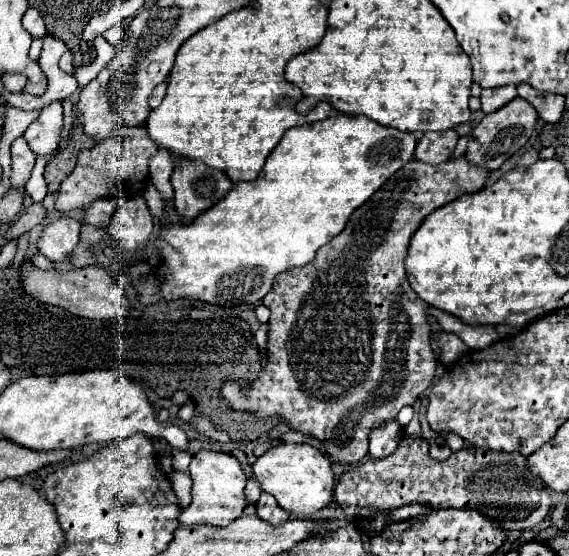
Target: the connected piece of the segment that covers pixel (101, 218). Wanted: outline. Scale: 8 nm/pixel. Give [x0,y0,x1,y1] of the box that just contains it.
[84,198,116,228]

